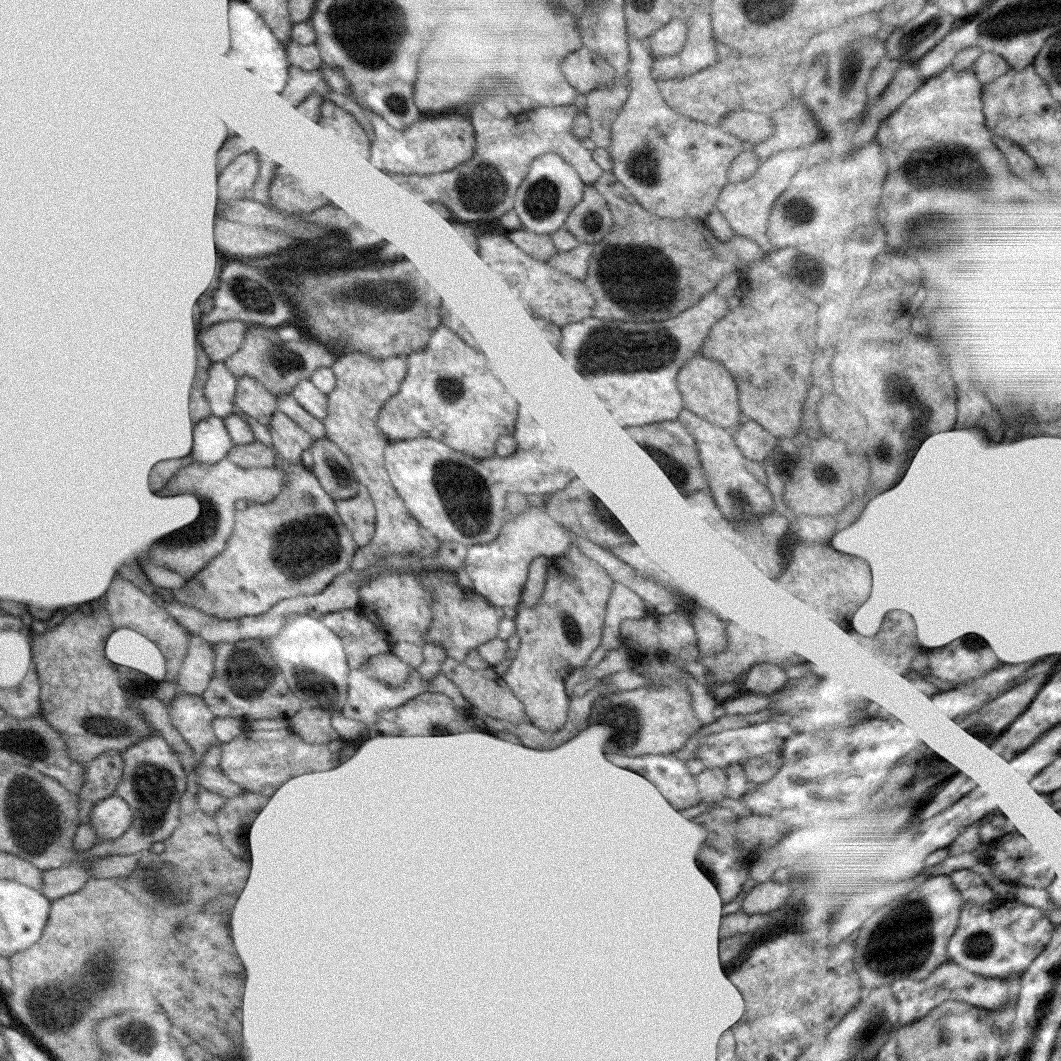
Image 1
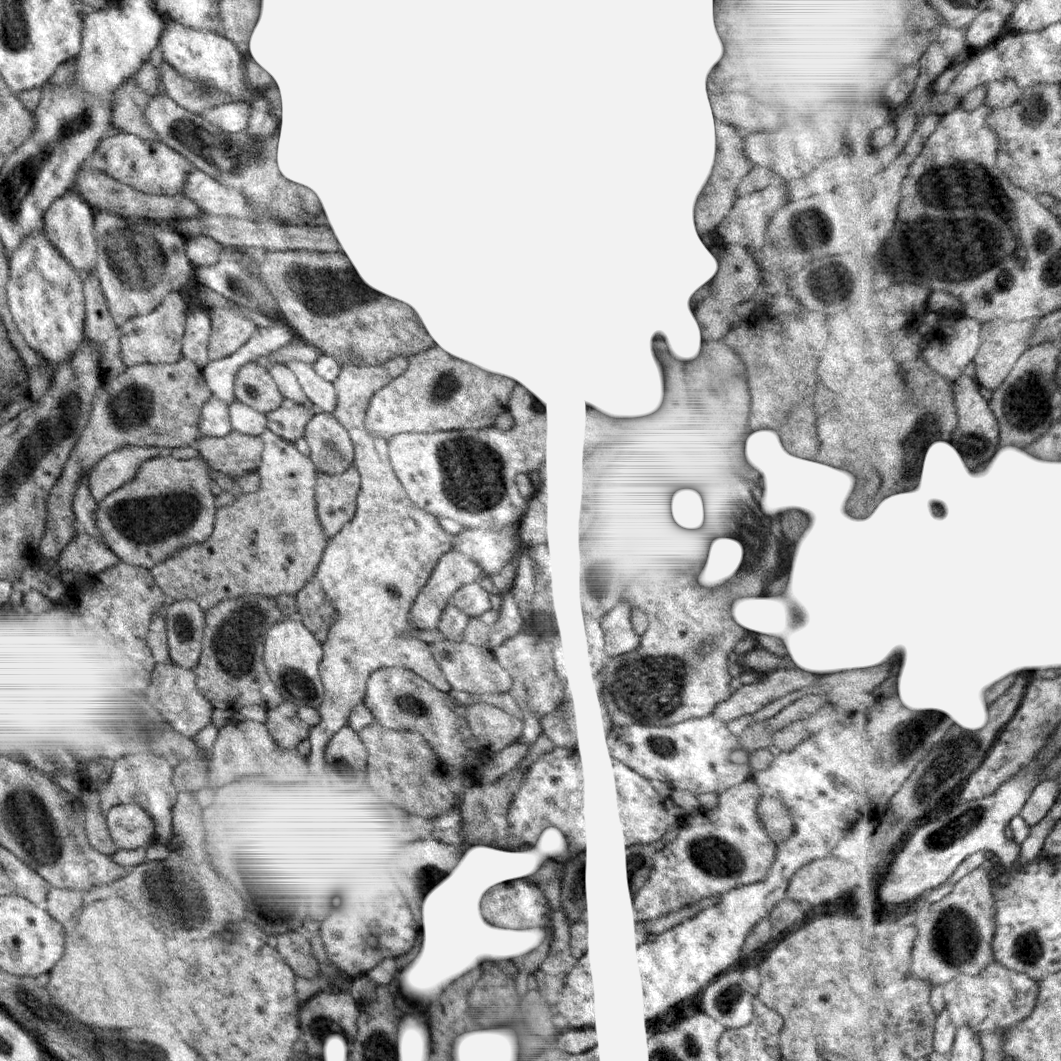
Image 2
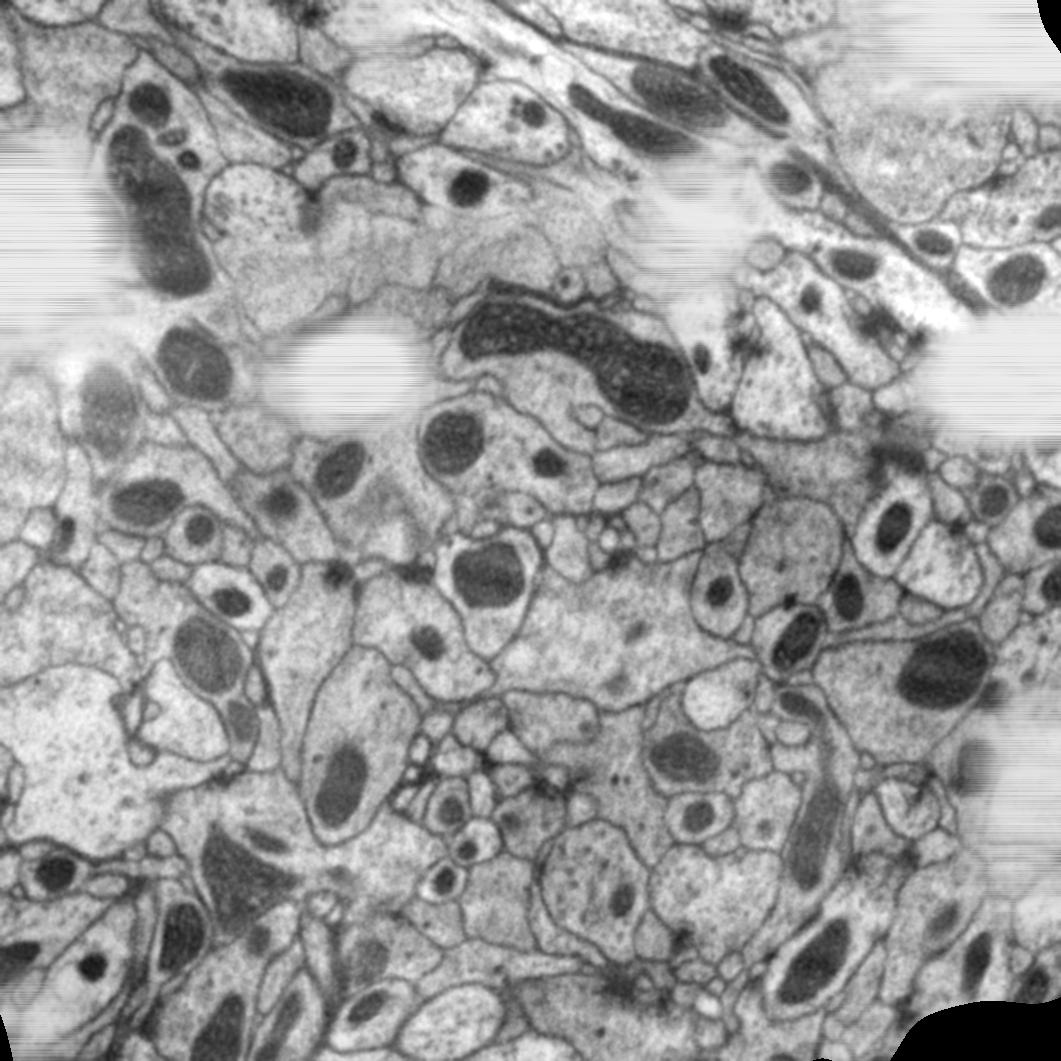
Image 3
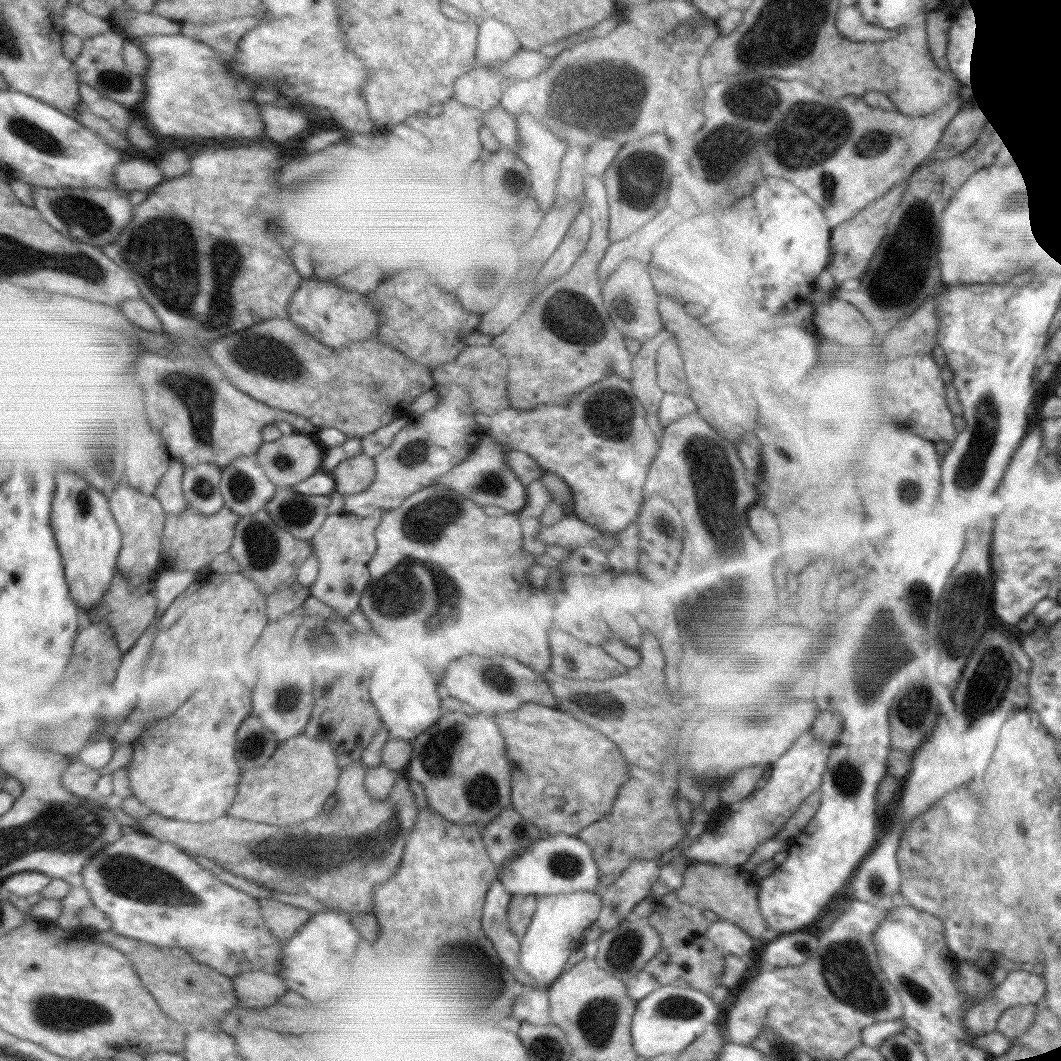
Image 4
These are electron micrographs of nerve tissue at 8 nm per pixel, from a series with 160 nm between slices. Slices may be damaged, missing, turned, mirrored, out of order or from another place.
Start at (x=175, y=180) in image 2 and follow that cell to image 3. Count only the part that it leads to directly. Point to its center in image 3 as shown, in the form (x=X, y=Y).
(x=286, y=964)

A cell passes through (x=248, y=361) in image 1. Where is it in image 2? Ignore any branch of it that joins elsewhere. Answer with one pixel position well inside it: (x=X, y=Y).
(x=300, y=351)

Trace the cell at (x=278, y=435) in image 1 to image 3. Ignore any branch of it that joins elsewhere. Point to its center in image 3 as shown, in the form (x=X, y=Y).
(x=449, y=757)

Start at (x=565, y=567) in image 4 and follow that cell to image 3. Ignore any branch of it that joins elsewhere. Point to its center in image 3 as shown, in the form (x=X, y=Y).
(x=479, y=446)

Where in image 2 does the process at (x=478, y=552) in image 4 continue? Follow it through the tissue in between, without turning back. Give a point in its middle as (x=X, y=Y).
(x=372, y=571)

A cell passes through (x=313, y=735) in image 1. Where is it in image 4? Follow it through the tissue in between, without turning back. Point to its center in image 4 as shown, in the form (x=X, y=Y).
(x=342, y=858)

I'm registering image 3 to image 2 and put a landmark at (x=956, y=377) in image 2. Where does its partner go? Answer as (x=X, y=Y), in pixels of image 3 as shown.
(x=282, y=177)

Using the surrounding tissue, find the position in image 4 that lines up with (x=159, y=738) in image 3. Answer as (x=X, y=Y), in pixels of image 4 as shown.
(x=293, y=165)

